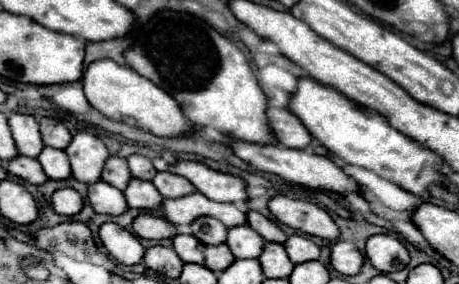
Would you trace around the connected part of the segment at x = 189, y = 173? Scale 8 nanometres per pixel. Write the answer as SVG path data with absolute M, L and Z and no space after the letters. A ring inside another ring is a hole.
M155 158L153 166L157 170L167 170L187 178L209 200L215 200L215 202L245 202L247 200L245 182L241 178L211 170L201 162L177 162L171 166L163 158Z

